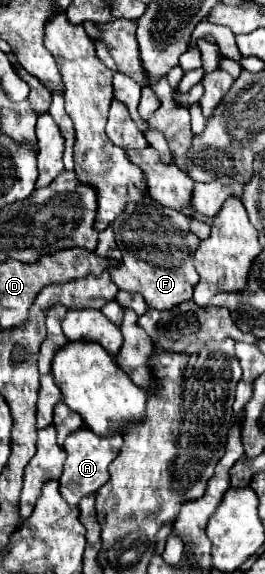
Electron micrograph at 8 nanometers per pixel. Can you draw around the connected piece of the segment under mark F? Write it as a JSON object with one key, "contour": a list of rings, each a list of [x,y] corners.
{"contour":[[[144,196],[140,202],[128,202],[124,212],[112,222],[116,244],[122,252],[122,262],[118,268],[110,268],[110,276],[120,290],[142,294],[146,304],[156,310],[174,308],[191,300],[199,275],[194,268],[194,252],[200,238],[190,230],[180,230],[178,226],[190,226],[190,216],[172,210],[152,196]]]}

